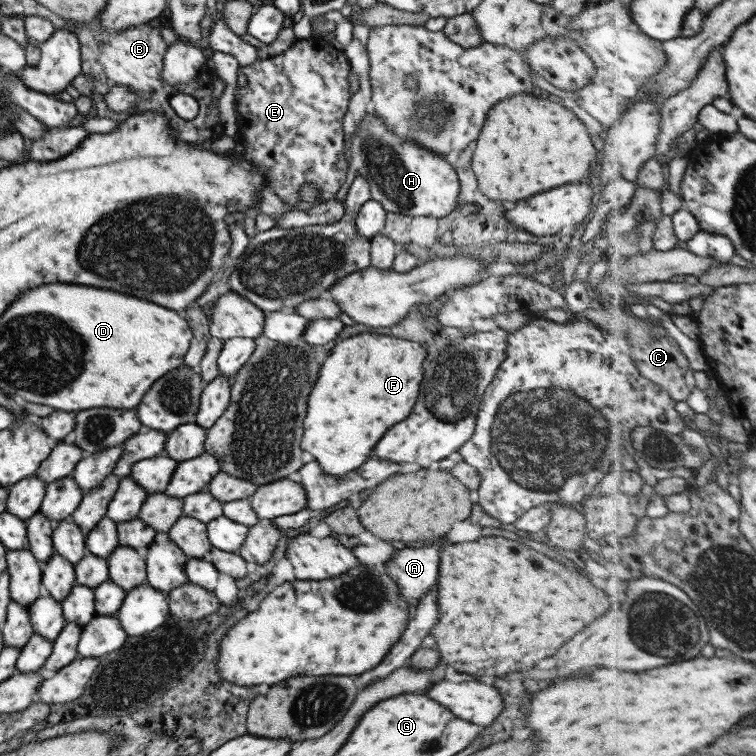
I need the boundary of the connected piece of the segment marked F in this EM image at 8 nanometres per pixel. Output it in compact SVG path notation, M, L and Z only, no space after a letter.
M359 333L336 343L325 358L319 376L307 396L307 416L303 420L301 450L309 452L323 474L341 476L359 468L371 454L377 440L389 426L409 416L421 382L421 362L425 350L417 342L376 333Z

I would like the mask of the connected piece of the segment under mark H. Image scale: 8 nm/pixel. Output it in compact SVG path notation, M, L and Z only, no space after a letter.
M366 110L357 131L353 134L349 149L349 170L347 178L351 180L356 176L357 180L369 185L370 198L379 201L386 212L393 214L405 214L405 216L431 216L431 218L443 218L455 208L459 192L459 182L454 169L445 161L444 156L435 154L431 150L416 146L410 141L401 141L384 126L370 110Z

